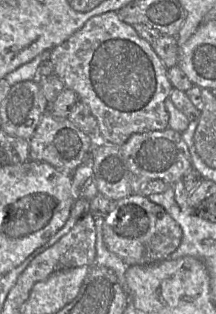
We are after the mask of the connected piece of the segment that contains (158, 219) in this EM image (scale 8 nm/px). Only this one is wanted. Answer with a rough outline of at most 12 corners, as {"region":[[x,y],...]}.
{"region":[[141,193],[116,201],[103,241],[128,266],[169,259],[182,229]]}

